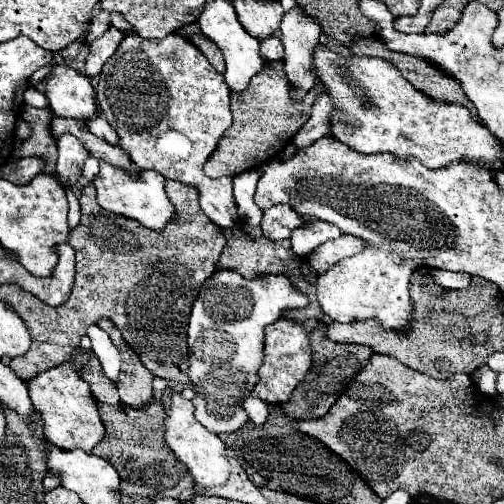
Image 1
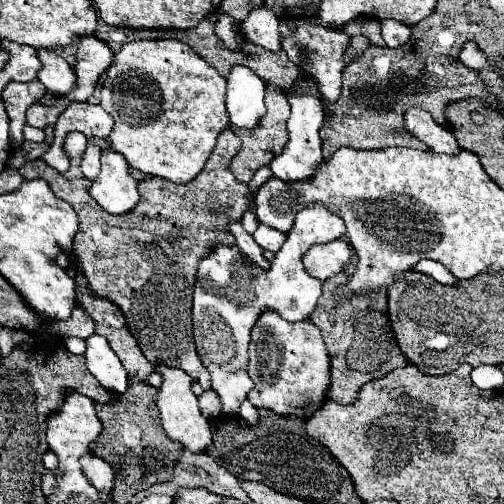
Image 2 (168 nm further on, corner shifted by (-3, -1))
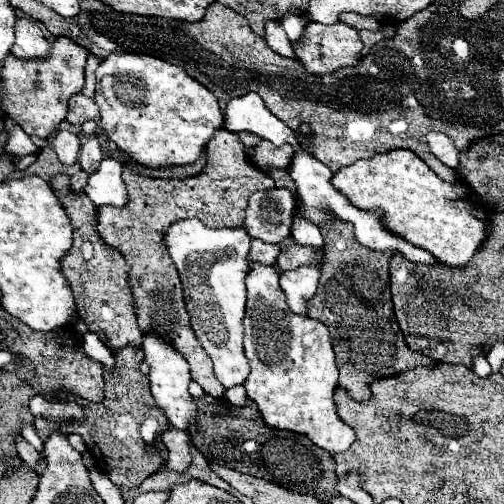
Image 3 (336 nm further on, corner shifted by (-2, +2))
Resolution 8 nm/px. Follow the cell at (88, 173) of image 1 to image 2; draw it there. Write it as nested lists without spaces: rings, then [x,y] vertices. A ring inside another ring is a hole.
[[[88,142],[86,154],[82,158],[82,172],[88,180],[96,180],[96,174],[100,174],[100,148],[94,142]]]

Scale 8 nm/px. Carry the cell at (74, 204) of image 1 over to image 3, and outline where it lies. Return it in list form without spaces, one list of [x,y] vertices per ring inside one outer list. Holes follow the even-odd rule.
[[[75,93],[69,99],[69,113],[67,113],[67,121],[69,123],[83,123],[87,119],[99,121],[99,109],[95,105],[93,99],[85,97],[83,93]]]

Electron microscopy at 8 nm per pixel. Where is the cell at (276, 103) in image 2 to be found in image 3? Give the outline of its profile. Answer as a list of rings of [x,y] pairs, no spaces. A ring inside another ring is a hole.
[[[265,139],[257,147],[259,149],[255,149],[251,161],[261,171],[265,171],[269,167],[283,169],[283,167],[287,167],[291,163],[291,157],[293,157],[291,147],[275,147],[275,145],[271,145],[271,141],[265,141]]]

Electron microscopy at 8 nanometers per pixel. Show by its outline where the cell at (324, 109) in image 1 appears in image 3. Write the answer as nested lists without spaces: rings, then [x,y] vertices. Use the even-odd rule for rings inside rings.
[[[337,21],[335,25],[323,25],[323,23],[309,23],[305,29],[303,41],[293,45],[297,59],[307,67],[309,73],[313,75],[325,75],[333,73],[335,69],[341,67],[355,67],[361,61],[361,49],[363,41],[359,39],[357,29]]]

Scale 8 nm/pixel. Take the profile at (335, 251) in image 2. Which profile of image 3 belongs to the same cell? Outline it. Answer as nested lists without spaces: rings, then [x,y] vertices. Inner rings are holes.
[[[293,241],[281,245],[279,257],[275,261],[275,271],[277,273],[285,273],[291,271],[299,265],[311,265],[311,263],[321,263],[321,253],[317,253],[311,247],[303,247],[303,245],[295,245]]]

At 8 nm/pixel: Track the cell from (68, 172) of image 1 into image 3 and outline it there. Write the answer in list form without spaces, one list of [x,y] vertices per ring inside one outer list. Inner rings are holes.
[[[57,131],[51,139],[43,139],[43,145],[41,149],[45,147],[51,147],[55,151],[55,155],[59,157],[61,163],[65,165],[73,165],[77,161],[77,155],[79,155],[79,137],[71,131]]]

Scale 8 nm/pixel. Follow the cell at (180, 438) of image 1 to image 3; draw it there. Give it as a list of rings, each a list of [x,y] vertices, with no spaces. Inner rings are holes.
[[[147,333],[143,335],[143,359],[149,363],[149,381],[151,381],[151,393],[159,405],[159,409],[165,413],[165,417],[169,419],[169,423],[177,429],[189,429],[191,421],[195,419],[195,403],[193,397],[189,395],[187,387],[191,383],[191,375],[189,375],[189,363],[187,359],[183,359],[183,355],[173,347],[167,345],[157,333]]]

